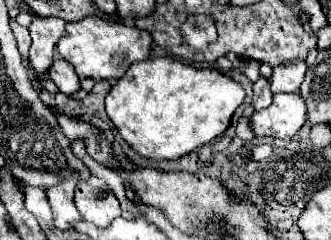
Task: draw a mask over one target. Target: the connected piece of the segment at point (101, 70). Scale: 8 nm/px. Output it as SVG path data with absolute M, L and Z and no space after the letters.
M83 17L79 21L67 23L65 33L57 43L57 51L65 61L69 61L75 67L81 79L89 77L93 81L99 79L117 81L129 69L131 63L149 57L151 41L153 41L151 35L137 27L129 27L125 23L113 23L101 17Z

